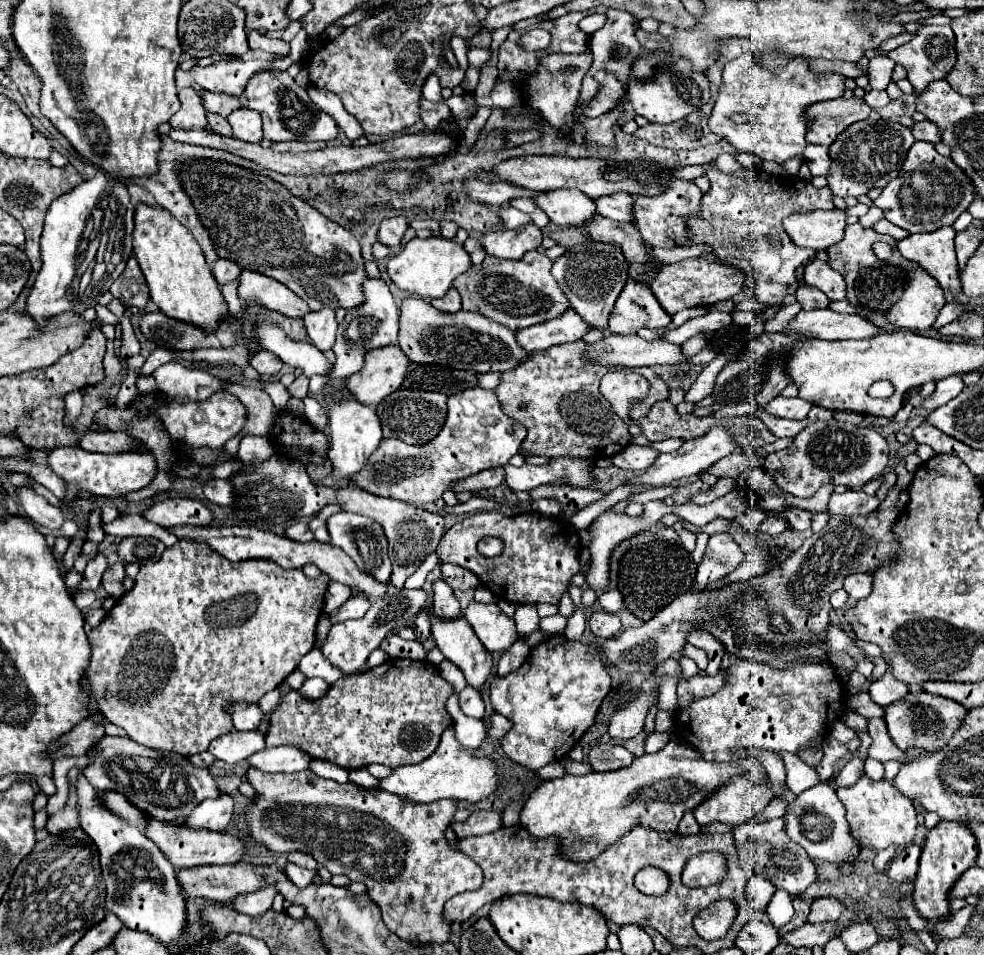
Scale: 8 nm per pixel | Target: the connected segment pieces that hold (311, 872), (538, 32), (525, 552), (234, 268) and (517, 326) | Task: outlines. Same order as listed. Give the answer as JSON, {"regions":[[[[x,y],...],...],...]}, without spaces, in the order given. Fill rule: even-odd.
{"regions":[[[[288,863],[284,871],[290,877],[290,881],[294,885],[298,885],[298,887],[306,887],[306,885],[314,883],[314,877],[318,875],[318,869],[302,869],[302,867],[294,865],[294,863]]],[[[534,29],[522,35],[522,47],[528,51],[540,51],[548,47],[548,43],[550,43],[550,33],[546,33],[544,29]]],[[[494,511],[474,513],[472,517],[456,523],[448,529],[440,541],[436,553],[442,561],[460,565],[472,571],[484,587],[488,587],[498,599],[506,599],[514,605],[522,603],[558,603],[572,575],[580,571],[580,535],[572,523],[560,517],[548,517],[542,513],[516,513],[502,517]],[[484,537],[498,537],[504,541],[504,549],[496,557],[478,555],[476,545]]],[[[218,259],[218,261],[214,263],[212,273],[214,273],[218,285],[226,285],[226,283],[230,283],[232,279],[240,277],[242,267],[238,267],[238,265],[236,265],[234,261],[230,261],[230,259]]],[[[528,251],[518,261],[486,257],[482,265],[472,265],[468,271],[456,277],[452,285],[458,289],[464,303],[468,303],[472,309],[496,323],[506,325],[512,331],[520,331],[530,325],[554,319],[568,309],[568,299],[562,295],[562,289],[550,275],[550,267],[552,261],[538,251]]]]}

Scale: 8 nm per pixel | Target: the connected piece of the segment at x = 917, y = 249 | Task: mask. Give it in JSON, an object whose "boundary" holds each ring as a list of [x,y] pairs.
{"boundary":[[[942,227],[932,233],[918,233],[908,235],[906,239],[898,241],[898,251],[904,259],[922,265],[932,277],[938,279],[942,289],[960,291],[958,279],[958,263],[954,253],[954,229]]]}

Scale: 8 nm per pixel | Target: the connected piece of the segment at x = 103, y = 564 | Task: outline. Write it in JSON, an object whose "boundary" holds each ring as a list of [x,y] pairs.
{"boundary":[[[96,555],[94,559],[90,559],[86,565],[86,571],[84,571],[84,583],[80,583],[78,587],[96,591],[100,587],[102,573],[106,571],[106,567],[108,567],[108,559],[104,555]]]}

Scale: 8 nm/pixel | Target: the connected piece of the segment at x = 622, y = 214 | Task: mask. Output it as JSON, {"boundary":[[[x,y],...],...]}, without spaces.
{"boundary":[[[614,193],[606,195],[602,199],[596,199],[598,213],[606,219],[612,221],[622,221],[622,223],[634,223],[634,197],[626,193]]]}

